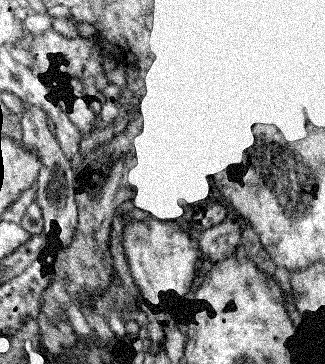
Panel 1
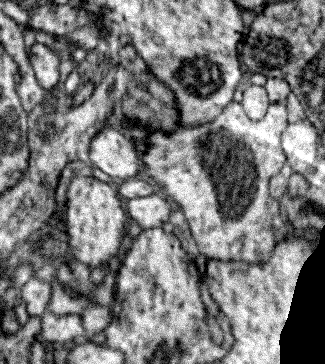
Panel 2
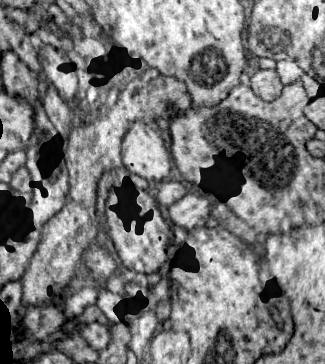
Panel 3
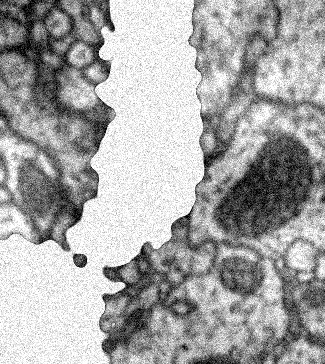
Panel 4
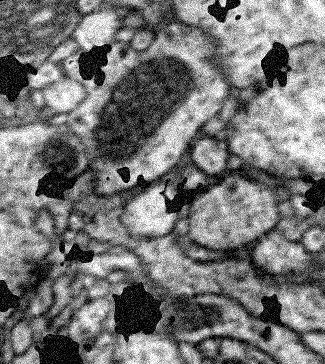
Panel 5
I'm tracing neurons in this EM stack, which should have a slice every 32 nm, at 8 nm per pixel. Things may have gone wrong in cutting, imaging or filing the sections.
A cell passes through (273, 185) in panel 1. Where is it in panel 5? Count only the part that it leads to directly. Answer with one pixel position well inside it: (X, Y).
(142, 108)

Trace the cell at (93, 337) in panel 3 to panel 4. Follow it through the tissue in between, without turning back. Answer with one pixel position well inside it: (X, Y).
(59, 22)

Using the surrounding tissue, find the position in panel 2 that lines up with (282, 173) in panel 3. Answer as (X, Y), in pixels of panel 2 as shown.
(239, 206)

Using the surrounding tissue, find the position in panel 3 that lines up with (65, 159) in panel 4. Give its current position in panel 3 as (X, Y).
(74, 192)

